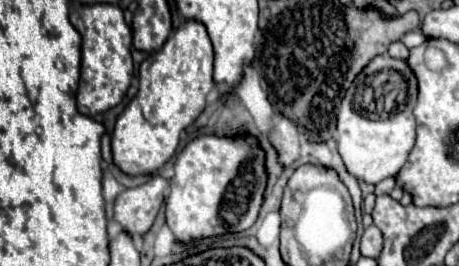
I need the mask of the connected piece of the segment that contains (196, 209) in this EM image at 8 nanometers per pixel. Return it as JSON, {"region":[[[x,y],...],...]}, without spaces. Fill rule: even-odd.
{"region":[[[199,135],[175,159],[175,175],[165,209],[167,225],[181,243],[227,231],[245,231],[257,221],[265,187],[265,151],[253,135]]]}

